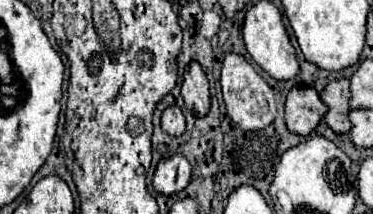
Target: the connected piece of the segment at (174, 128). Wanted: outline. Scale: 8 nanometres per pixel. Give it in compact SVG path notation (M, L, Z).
M171 105L161 115L161 127L169 135L181 135L185 131L185 115L177 105Z

